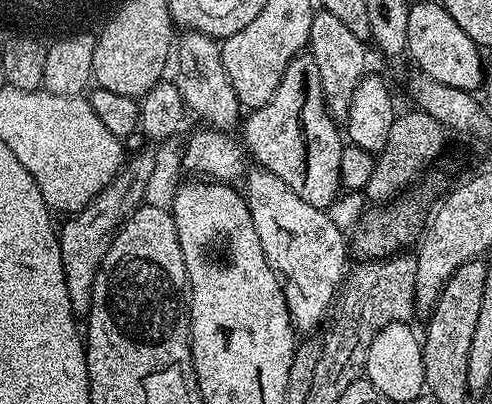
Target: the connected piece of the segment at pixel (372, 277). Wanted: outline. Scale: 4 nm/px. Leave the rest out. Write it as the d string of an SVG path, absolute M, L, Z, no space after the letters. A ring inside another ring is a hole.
M393 255L381 257L378 261L364 261L356 270L353 268L347 274L346 284L338 301L340 314L337 315L328 338L323 338L320 355L321 359L330 361L332 371L344 369L346 387L361 380L366 367L366 355L370 355L370 343L374 343L374 335L378 335L382 327L390 327L390 323L408 323L413 320L411 317L416 313L416 258L412 255L404 256Z

